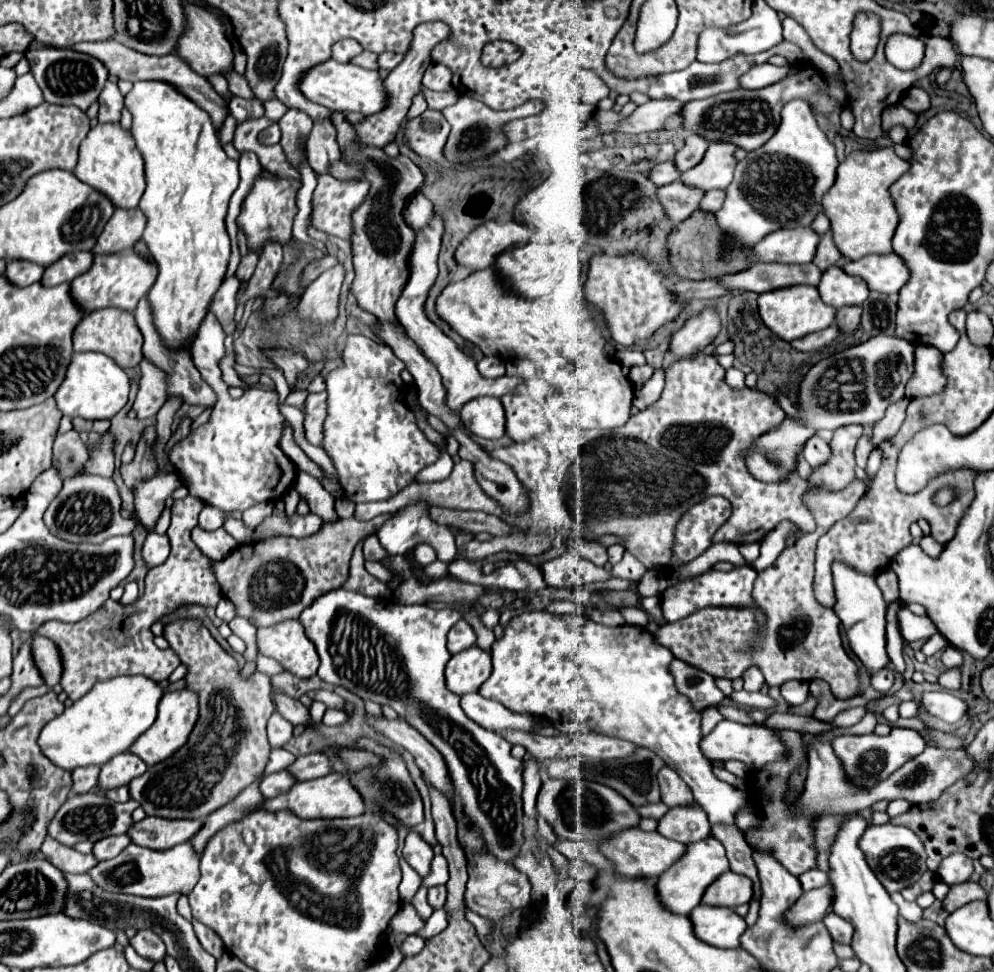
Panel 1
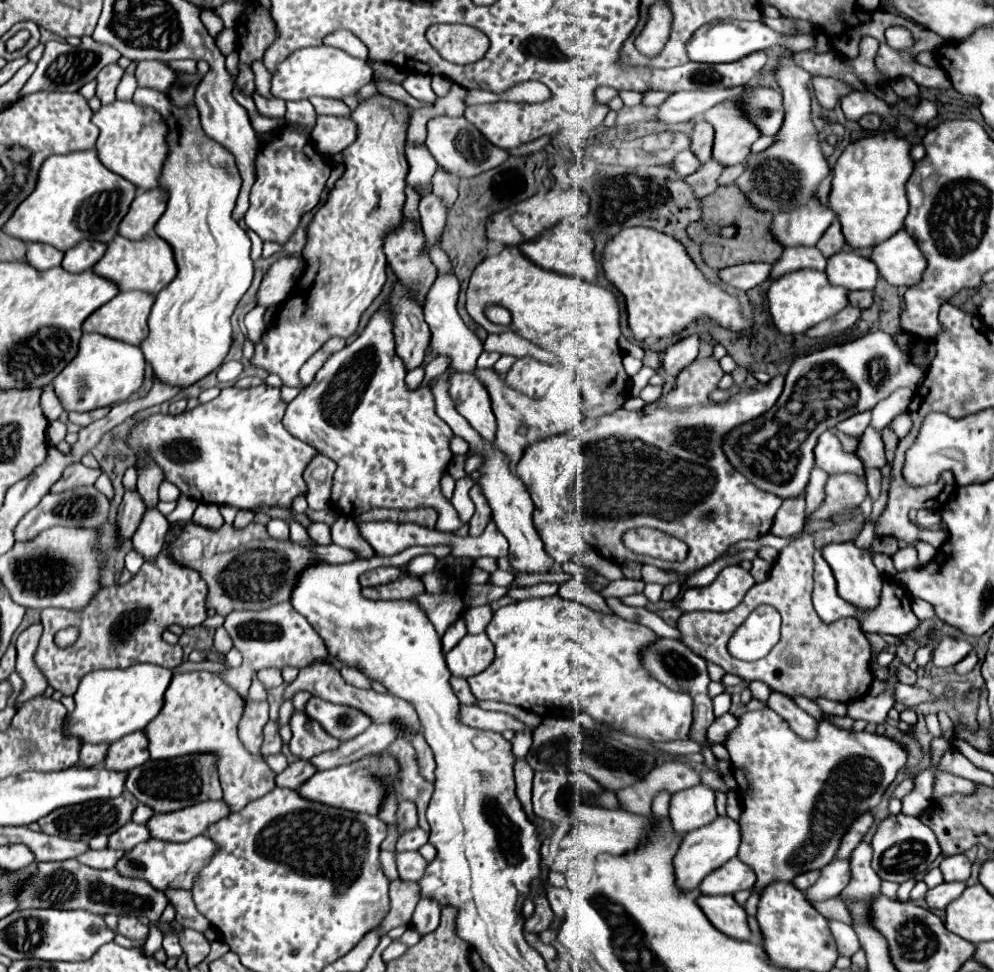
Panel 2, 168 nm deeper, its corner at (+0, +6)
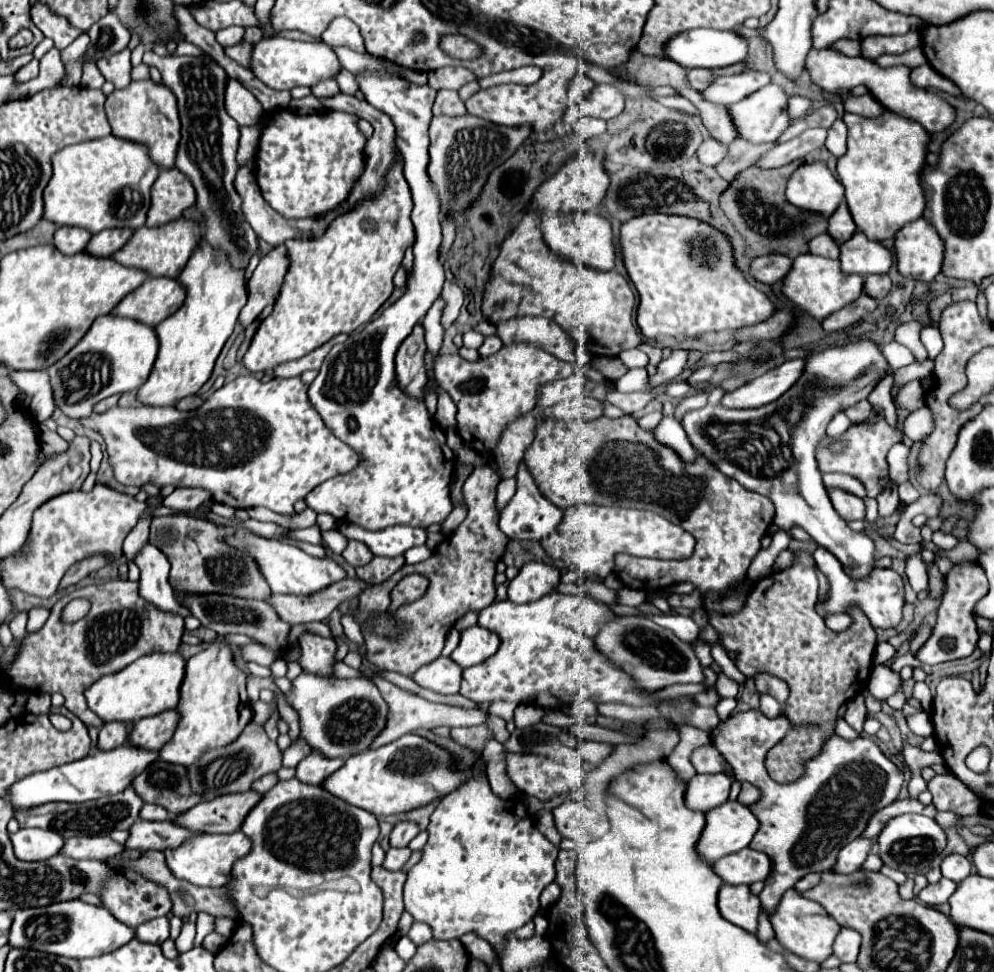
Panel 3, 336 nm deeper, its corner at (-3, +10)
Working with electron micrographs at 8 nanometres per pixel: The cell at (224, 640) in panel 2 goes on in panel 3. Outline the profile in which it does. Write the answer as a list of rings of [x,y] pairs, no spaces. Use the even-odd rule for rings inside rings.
[[[253,643],[243,645],[243,657],[247,661],[255,661],[255,663],[259,663],[263,667],[271,667],[271,663],[275,661],[275,653],[271,653],[263,645],[253,645]]]

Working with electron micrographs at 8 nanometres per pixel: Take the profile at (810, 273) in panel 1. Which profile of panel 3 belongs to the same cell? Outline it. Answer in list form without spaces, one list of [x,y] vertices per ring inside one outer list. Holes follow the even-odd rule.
[[[823,233],[823,235],[815,237],[809,243],[809,249],[811,249],[811,253],[821,255],[821,257],[829,257],[829,259],[837,259],[839,257],[839,243],[829,233]]]

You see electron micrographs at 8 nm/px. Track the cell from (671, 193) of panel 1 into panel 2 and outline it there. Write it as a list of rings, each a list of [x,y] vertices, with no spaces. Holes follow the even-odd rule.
[[[710,159],[710,161],[704,163],[698,171],[694,171],[694,173],[688,175],[688,177],[684,177],[684,183],[692,189],[692,193],[694,193],[698,199],[702,199],[702,197],[706,197],[708,193],[714,193],[714,191],[718,189],[716,179],[718,179],[720,173],[722,173],[722,165]]]

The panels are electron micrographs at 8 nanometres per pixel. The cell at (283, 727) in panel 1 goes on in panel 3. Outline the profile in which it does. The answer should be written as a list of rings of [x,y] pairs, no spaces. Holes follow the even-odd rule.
[[[247,723],[247,727],[243,729],[243,733],[225,747],[215,747],[215,749],[207,749],[195,763],[191,763],[187,767],[187,777],[191,783],[191,791],[199,793],[203,791],[203,801],[211,801],[219,795],[227,795],[227,793],[239,793],[239,791],[249,791],[253,781],[261,779],[267,773],[275,773],[281,767],[281,751],[277,747],[275,741],[271,741],[265,733],[263,727],[259,727],[257,723]],[[217,761],[215,771],[207,777],[207,765]]]

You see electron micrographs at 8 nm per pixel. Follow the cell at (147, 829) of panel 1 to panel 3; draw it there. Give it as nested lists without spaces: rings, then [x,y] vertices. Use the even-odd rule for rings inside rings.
[[[245,791],[245,793],[223,795],[223,797],[217,797],[215,801],[201,801],[187,813],[179,815],[177,823],[183,827],[189,827],[189,829],[195,829],[195,831],[203,831],[203,833],[235,833],[241,829],[245,817],[261,801],[261,797],[263,795],[257,791]]]

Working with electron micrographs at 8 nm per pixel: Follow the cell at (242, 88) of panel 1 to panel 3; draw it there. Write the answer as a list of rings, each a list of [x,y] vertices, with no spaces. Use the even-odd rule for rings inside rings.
[[[227,27],[227,29],[221,29],[217,33],[217,41],[223,47],[227,47],[227,45],[233,45],[233,43],[239,43],[243,39],[243,33],[245,33],[243,27]]]

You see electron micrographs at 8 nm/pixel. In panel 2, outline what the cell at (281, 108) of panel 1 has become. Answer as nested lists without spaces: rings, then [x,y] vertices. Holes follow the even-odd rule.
[[[256,61],[252,69],[254,69],[254,75],[256,75],[256,91],[258,91],[262,97],[270,97],[270,95],[272,95],[272,93],[270,93],[270,79],[272,79],[272,75],[264,69],[262,61]]]

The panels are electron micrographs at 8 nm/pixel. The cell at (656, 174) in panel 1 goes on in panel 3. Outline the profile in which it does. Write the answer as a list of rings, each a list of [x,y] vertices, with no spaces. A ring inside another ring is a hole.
[[[705,139],[705,143],[699,147],[697,157],[701,159],[701,163],[705,165],[717,165],[727,157],[727,145],[715,141],[715,139]]]

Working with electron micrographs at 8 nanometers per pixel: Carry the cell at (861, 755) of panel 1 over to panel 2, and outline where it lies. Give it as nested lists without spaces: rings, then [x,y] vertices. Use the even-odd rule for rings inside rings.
[[[762,709],[762,711],[746,711],[742,717],[740,717],[740,725],[736,727],[736,733],[732,733],[732,737],[726,741],[724,745],[730,753],[730,759],[732,759],[732,773],[738,781],[738,791],[742,793],[742,817],[740,817],[740,831],[742,831],[742,843],[740,843],[740,849],[738,849],[738,857],[740,861],[744,861],[746,865],[750,865],[758,877],[756,881],[756,887],[758,891],[762,891],[766,885],[770,885],[772,881],[776,879],[782,879],[782,881],[790,881],[794,879],[796,875],[800,875],[802,871],[812,871],[812,869],[822,869],[824,865],[828,865],[832,859],[834,859],[834,853],[838,849],[838,843],[840,843],[840,837],[842,833],[846,833],[848,825],[860,815],[860,813],[866,813],[870,811],[870,807],[878,805],[880,799],[882,799],[882,793],[886,791],[886,787],[894,781],[894,777],[898,775],[900,767],[906,765],[906,759],[908,759],[908,751],[902,743],[886,737],[886,735],[878,735],[878,733],[868,733],[868,731],[848,731],[848,729],[840,729],[828,721],[820,721],[820,737],[816,737],[816,741],[804,741],[800,737],[796,737],[796,733],[792,733],[792,729],[788,727],[788,723],[776,715],[772,709]]]

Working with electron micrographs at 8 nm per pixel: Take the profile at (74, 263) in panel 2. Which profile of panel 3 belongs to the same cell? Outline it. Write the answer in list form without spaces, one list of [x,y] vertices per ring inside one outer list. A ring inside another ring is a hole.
[[[103,229],[103,233],[95,233],[91,237],[91,241],[85,249],[91,255],[109,257],[115,251],[119,251],[129,241],[131,235],[133,235],[133,229]]]

